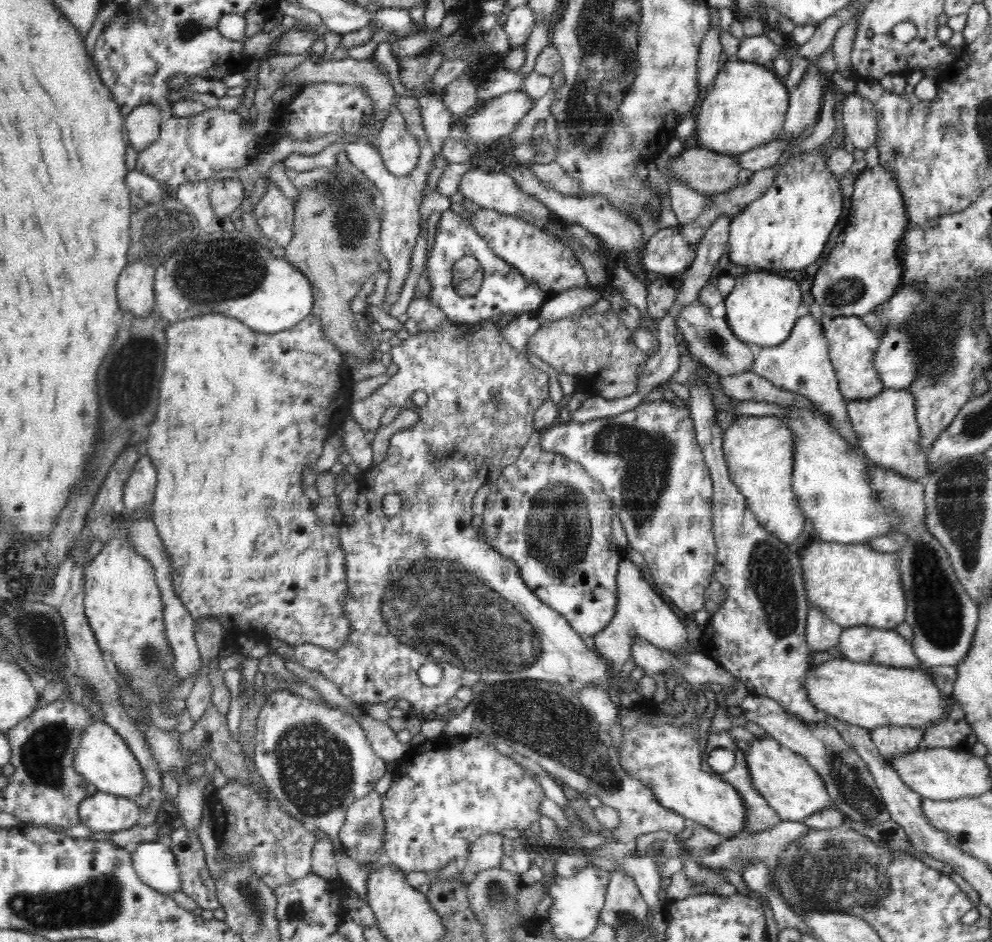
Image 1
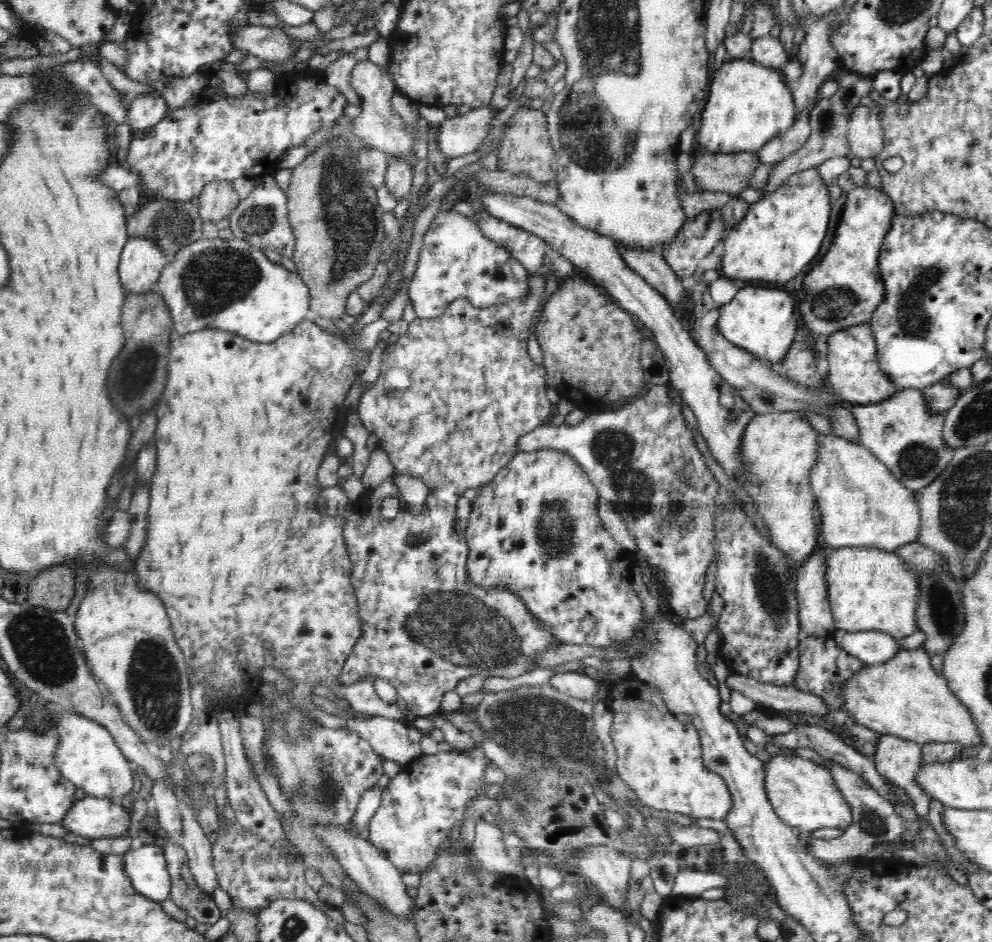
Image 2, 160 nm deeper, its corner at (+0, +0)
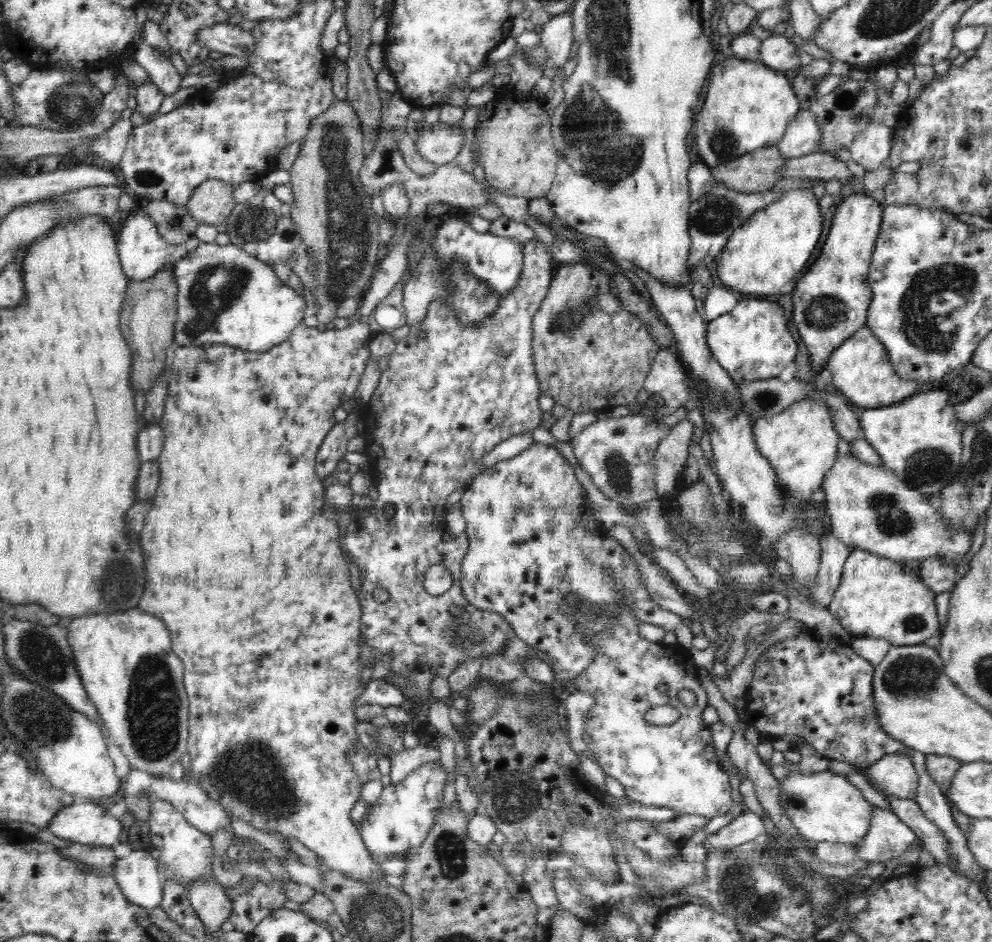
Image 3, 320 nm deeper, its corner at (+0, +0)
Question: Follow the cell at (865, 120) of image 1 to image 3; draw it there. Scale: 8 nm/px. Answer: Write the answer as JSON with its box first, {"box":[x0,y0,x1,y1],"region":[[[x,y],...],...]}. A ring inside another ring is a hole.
{"box":[849,121,892,172],"region":[[[871,121],[854,137],[849,147],[851,159],[863,166],[865,172],[882,167],[892,150],[892,132],[892,127]]]}

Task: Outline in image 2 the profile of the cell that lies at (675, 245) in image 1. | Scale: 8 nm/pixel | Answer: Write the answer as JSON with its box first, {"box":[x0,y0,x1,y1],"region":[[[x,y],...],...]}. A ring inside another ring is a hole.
{"box":[661,209,726,280],"region":[[[708,209],[697,214],[691,221],[687,220],[678,230],[676,238],[672,242],[664,244],[664,248],[661,249],[662,254],[674,273],[681,279],[686,280],[696,272],[696,266],[700,264],[700,260],[704,256],[712,254],[716,244],[725,236],[726,230],[724,230],[724,217],[722,217],[721,209]]]}

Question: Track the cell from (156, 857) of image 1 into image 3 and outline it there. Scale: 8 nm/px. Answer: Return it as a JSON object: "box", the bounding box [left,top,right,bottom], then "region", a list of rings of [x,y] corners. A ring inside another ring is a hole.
{"box":[113,850,163,910],"region":[[[134,850],[125,858],[116,859],[113,867],[113,876],[124,893],[124,896],[132,903],[146,910],[160,906],[163,895],[163,881],[158,873],[158,861],[155,853],[147,850]]]}

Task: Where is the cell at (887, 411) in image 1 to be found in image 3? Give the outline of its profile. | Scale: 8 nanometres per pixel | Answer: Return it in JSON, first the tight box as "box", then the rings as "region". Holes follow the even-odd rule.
{"box":[859,388,963,497],"region":[[[938,388],[924,393],[916,393],[896,404],[863,408],[859,417],[865,440],[876,449],[883,466],[894,471],[898,478],[925,497],[940,494],[960,472],[963,426],[958,423],[954,405],[950,402],[950,388]]]}

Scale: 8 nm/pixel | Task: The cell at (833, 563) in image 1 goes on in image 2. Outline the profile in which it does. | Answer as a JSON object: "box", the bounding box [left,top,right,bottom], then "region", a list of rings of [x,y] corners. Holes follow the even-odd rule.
{"box":[826,547,919,641],"region":[[[836,547],[826,551],[826,585],[828,585],[828,600],[836,629],[848,632],[862,630],[878,630],[893,636],[897,641],[918,632],[916,608],[918,608],[919,574],[909,571],[907,564],[896,552],[886,552],[878,548],[868,547]]]}

